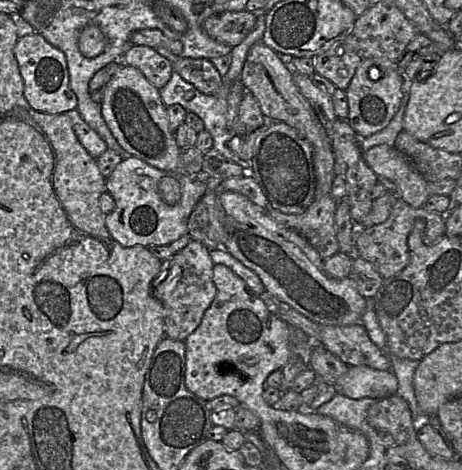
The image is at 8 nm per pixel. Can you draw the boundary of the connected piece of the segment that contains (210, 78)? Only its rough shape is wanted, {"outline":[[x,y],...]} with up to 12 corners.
{"outline":[[180,57],[172,69],[197,90],[216,94],[223,77],[206,58]]}

